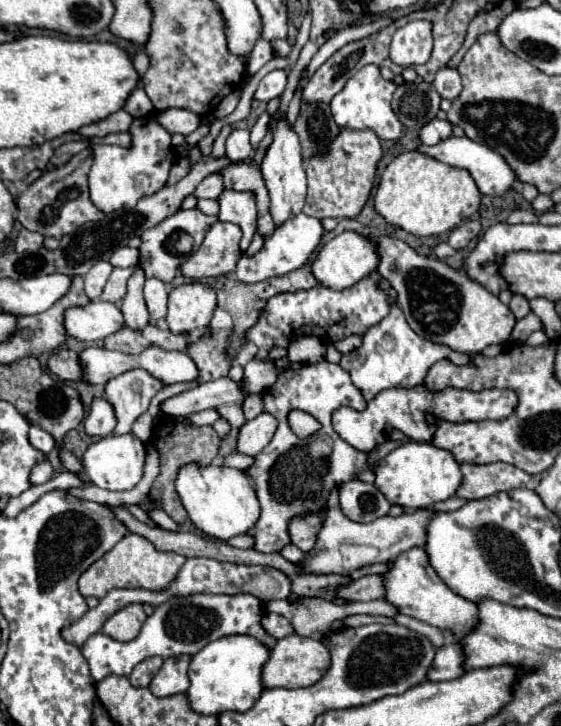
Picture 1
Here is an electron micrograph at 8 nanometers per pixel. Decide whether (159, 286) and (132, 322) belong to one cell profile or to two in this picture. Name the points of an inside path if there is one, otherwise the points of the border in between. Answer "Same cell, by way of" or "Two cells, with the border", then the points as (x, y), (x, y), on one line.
Two cells, with the border (146, 279), (143, 287), (143, 293), (147, 304), (147, 309), (149, 310), (150, 320), (152, 322)

